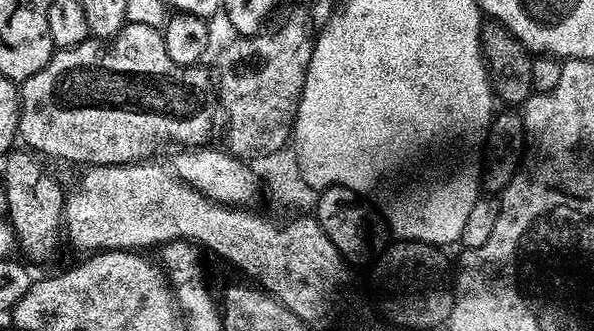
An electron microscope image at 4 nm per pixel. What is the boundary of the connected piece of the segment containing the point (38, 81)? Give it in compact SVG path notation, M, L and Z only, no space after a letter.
M128 22L122 24L116 34L108 39L90 38L74 48L59 48L52 58L39 70L39 74L31 74L19 88L19 115L17 131L19 140L26 149L40 154L42 157L54 156L57 160L70 160L73 164L84 166L108 166L111 164L139 164L148 161L164 144L181 144L177 146L205 146L210 143L209 135L213 132L213 104L218 103L219 96L215 91L215 80L205 68L197 64L176 64L171 62L167 54L164 35L151 26L139 26Z

